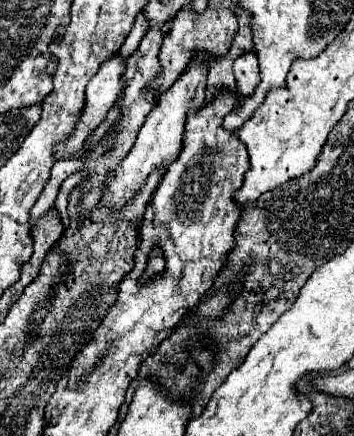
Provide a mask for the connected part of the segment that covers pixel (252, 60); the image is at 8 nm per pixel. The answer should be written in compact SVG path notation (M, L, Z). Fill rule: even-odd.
M242 54L234 62L234 74L236 74L236 90L240 96L252 96L256 86L260 84L260 70L258 70L258 58L256 54Z

